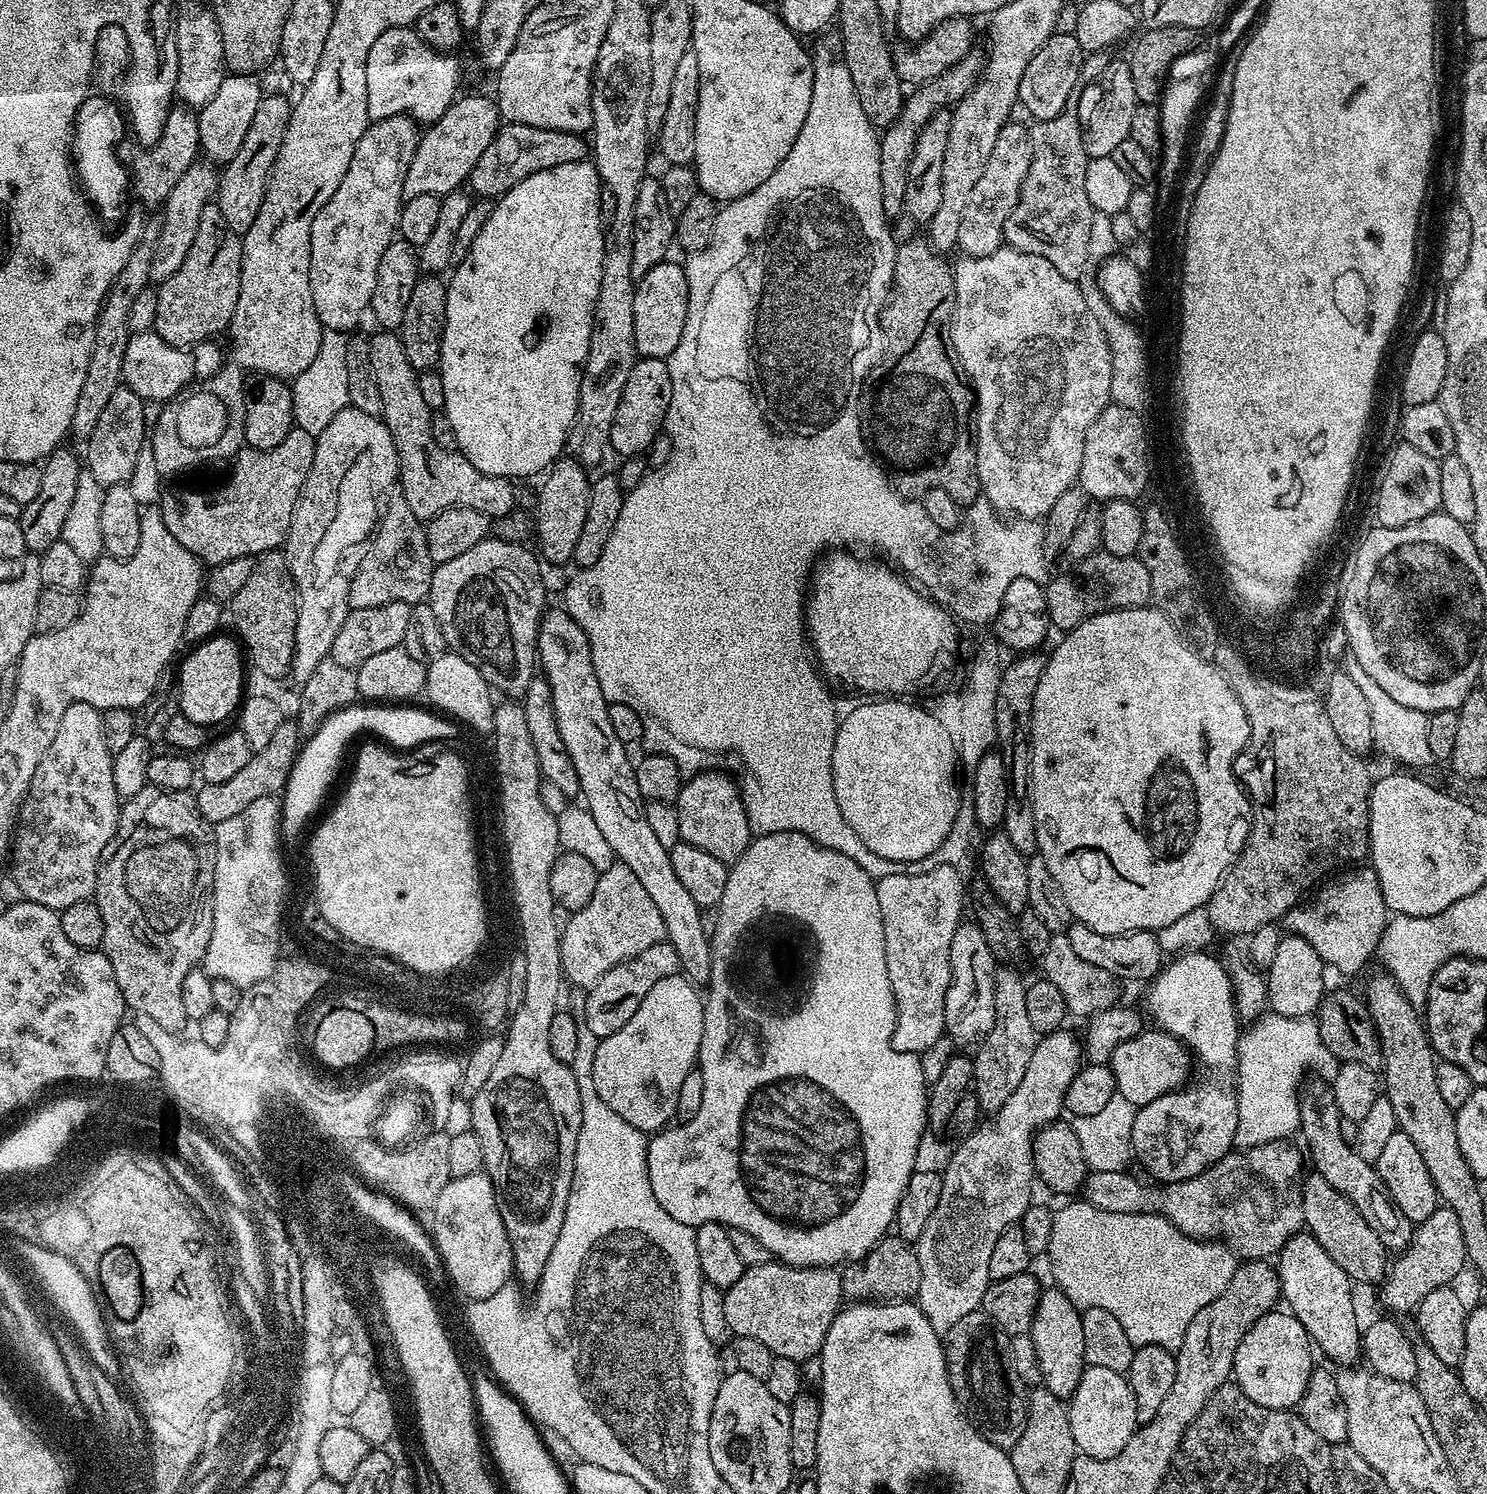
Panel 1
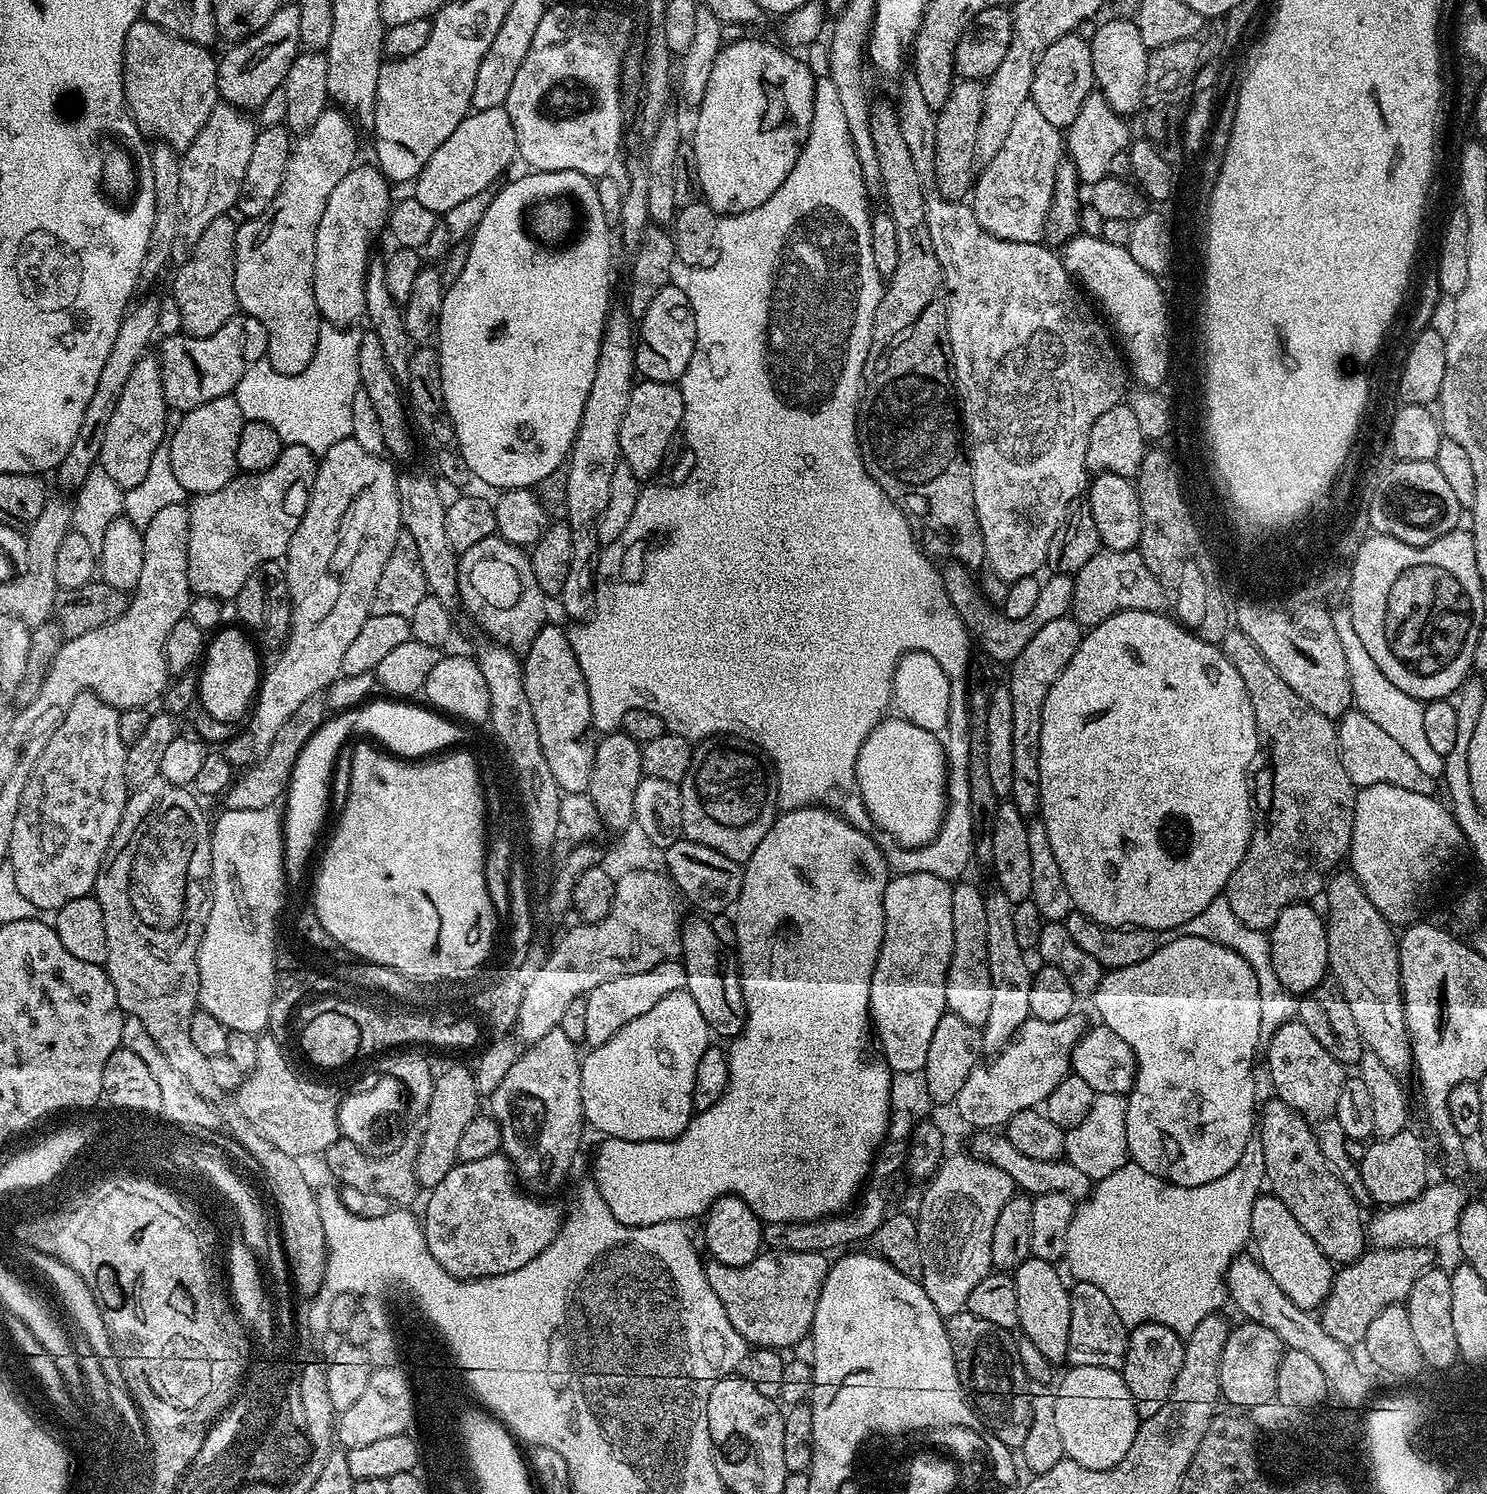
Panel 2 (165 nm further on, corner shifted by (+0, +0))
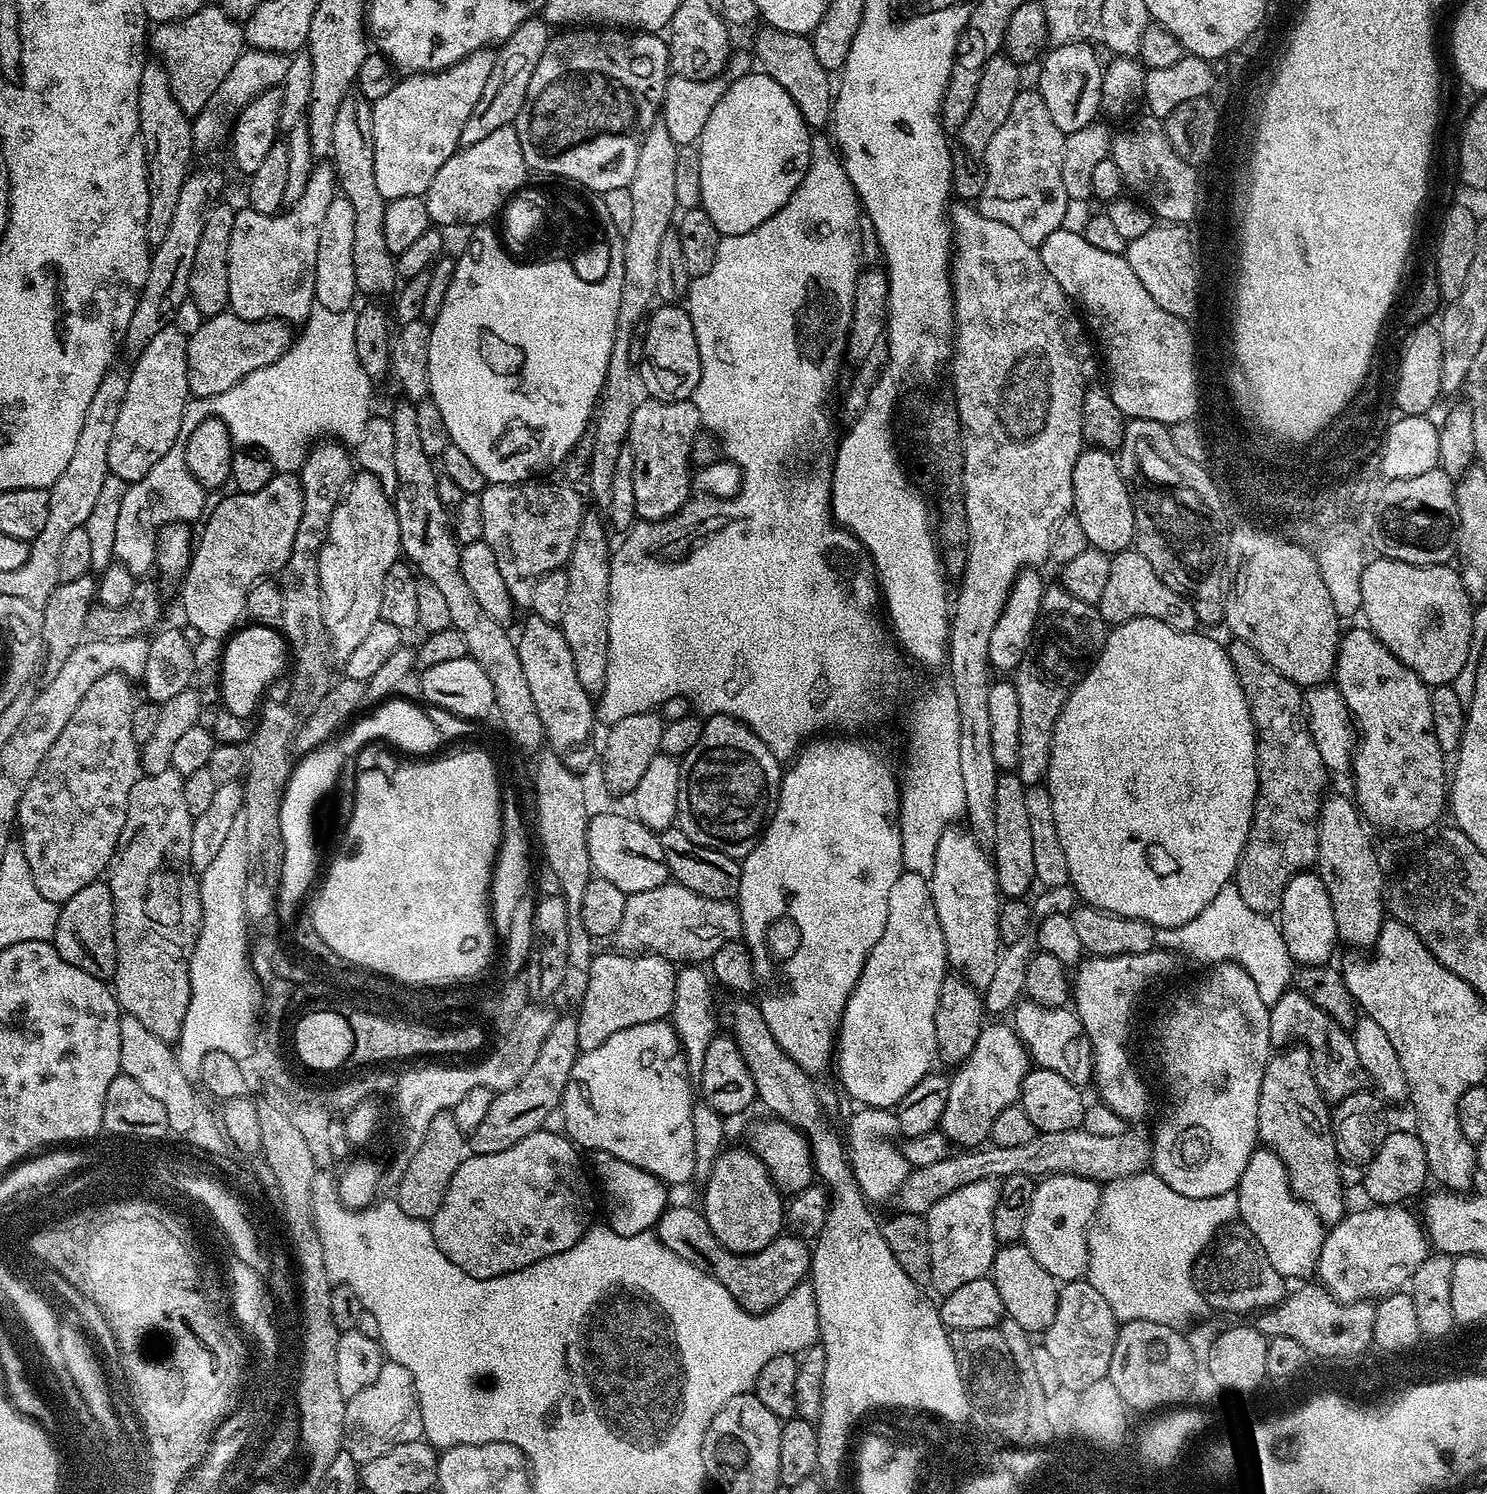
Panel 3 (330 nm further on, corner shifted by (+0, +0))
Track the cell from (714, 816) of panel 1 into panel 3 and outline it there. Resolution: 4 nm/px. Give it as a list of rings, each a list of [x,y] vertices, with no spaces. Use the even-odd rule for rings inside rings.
[[[733,716],[707,717],[702,738],[680,760],[680,781],[678,782],[678,810],[676,824],[698,846],[718,850],[727,856],[743,858],[754,850],[756,843],[768,823],[773,808],[780,801],[782,764],[776,755],[740,720]]]

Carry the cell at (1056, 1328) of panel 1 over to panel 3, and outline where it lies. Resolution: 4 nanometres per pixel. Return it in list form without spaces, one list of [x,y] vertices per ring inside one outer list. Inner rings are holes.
[[[1023,1242],[997,1247],[990,1279],[994,1286],[998,1286],[998,1295],[1004,1303],[1007,1319],[1018,1322],[1022,1330],[1030,1334],[1042,1334],[1050,1326],[1050,1322],[1054,1322],[1061,1285],[1050,1274],[1046,1274],[1046,1270],[1042,1270],[1038,1262],[1034,1262],[1034,1254],[1030,1254]]]

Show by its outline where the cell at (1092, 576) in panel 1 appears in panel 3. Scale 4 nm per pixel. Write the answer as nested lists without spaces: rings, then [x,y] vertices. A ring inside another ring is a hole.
[[[1135,550],[1118,552],[1111,557],[1110,574],[1106,577],[1098,607],[1108,626],[1134,618],[1158,618],[1158,622],[1166,622],[1166,626],[1174,626],[1174,630],[1179,632],[1194,632],[1198,628],[1196,611],[1188,597],[1170,590],[1170,586],[1154,574],[1154,566],[1150,566],[1150,562]]]

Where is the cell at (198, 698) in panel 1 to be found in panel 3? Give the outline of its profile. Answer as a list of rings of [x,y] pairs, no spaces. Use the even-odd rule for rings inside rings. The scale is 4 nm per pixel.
[[[249,623],[247,627],[233,631],[223,645],[224,657],[218,660],[219,687],[223,711],[252,718],[257,715],[265,699],[264,691],[279,678],[283,668],[285,671],[286,641],[276,628],[266,628],[263,624],[253,623]]]

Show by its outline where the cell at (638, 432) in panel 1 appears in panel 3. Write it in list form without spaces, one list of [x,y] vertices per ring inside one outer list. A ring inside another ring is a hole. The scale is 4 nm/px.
[[[644,398],[637,403],[630,418],[630,430],[626,446],[632,451],[634,458],[634,506],[636,515],[640,520],[667,520],[675,516],[676,511],[683,504],[688,503],[690,493],[694,488],[694,480],[688,477],[690,471],[691,447],[694,446],[695,438],[702,432],[700,415],[695,403],[687,400],[653,400]]]

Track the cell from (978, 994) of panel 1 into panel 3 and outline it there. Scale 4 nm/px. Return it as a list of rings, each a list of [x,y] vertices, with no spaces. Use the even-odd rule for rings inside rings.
[[[949,826],[938,840],[938,854],[934,854],[934,870],[930,877],[934,910],[938,910],[938,922],[942,926],[942,938],[946,942],[948,963],[959,975],[977,990],[984,990],[993,981],[994,970],[998,967],[1002,945],[998,934],[998,914],[1002,897],[996,885],[996,865],[991,855],[980,847],[976,837],[967,827]]]

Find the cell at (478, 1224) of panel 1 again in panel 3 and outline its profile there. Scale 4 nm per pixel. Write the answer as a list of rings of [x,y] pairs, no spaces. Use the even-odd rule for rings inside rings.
[[[548,1131],[530,1134],[522,1138],[522,1142],[510,1146],[510,1150],[498,1150],[498,1154],[469,1155],[462,1166],[454,1170],[446,1198],[442,1198],[442,1206],[438,1206],[430,1223],[438,1250],[442,1250],[458,1270],[479,1280],[505,1276],[534,1262],[542,1262],[542,1258],[570,1250],[570,1246],[574,1246],[574,1242],[581,1240],[593,1227],[593,1181],[590,1176],[588,1181],[584,1173],[581,1153],[567,1135]]]

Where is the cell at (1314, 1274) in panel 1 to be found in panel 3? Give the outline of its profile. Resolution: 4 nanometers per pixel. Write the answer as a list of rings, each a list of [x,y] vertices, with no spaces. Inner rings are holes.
[[[1257,1147],[1256,1151],[1250,1154],[1250,1162],[1246,1162],[1246,1170],[1242,1170],[1240,1183],[1234,1189],[1238,1198],[1239,1219],[1262,1242],[1262,1250],[1266,1250],[1266,1258],[1270,1258],[1270,1266],[1278,1270],[1278,1274],[1292,1282],[1300,1282],[1311,1277],[1316,1272],[1316,1263],[1320,1261],[1322,1242],[1326,1235],[1326,1225],[1306,1206],[1306,1202],[1298,1200],[1292,1192],[1292,1187],[1286,1174],[1286,1166],[1282,1166],[1282,1158],[1274,1154],[1269,1148]]]

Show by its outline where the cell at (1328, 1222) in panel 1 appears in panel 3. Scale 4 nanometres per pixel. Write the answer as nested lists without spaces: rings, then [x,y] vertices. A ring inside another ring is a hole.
[[[1288,1046],[1269,1059],[1258,1098],[1258,1130],[1259,1143],[1282,1158],[1296,1198],[1306,1202],[1326,1226],[1343,1220],[1346,1191],[1339,1180],[1341,1161],[1336,1154],[1330,1105],[1318,1090],[1312,1073],[1312,1054],[1307,1048]]]

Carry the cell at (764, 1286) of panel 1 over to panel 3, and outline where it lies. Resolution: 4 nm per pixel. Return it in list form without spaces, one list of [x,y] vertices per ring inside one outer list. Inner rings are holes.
[[[669,1206],[665,1208],[660,1220],[656,1223],[654,1234],[668,1250],[674,1250],[678,1258],[686,1258],[690,1266],[698,1266],[710,1278],[722,1282],[726,1290],[747,1312],[768,1312],[782,1298],[789,1296],[799,1284],[805,1283],[812,1266],[812,1250],[799,1236],[781,1234],[770,1246],[762,1250],[745,1254],[726,1250],[714,1238],[714,1230],[710,1230],[710,1222],[706,1222],[703,1211],[696,1206]]]

